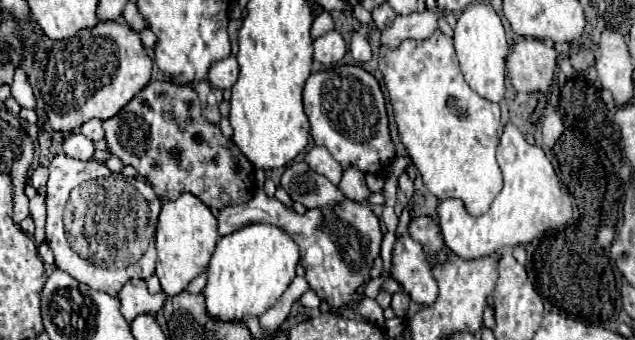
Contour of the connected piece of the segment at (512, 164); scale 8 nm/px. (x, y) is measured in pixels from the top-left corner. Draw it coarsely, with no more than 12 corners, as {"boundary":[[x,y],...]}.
{"boundary":[[506,124],[490,210],[446,198],[448,248],[480,258],[572,218],[552,162]]}

